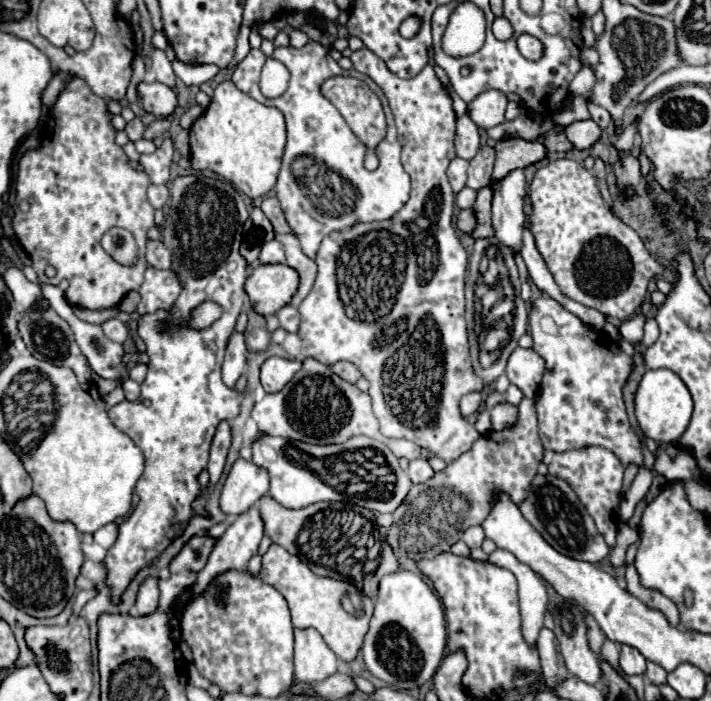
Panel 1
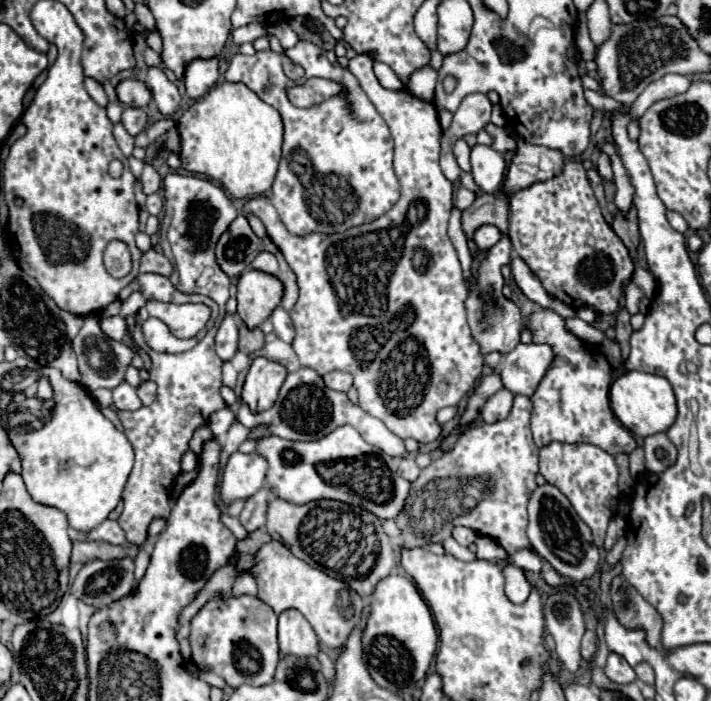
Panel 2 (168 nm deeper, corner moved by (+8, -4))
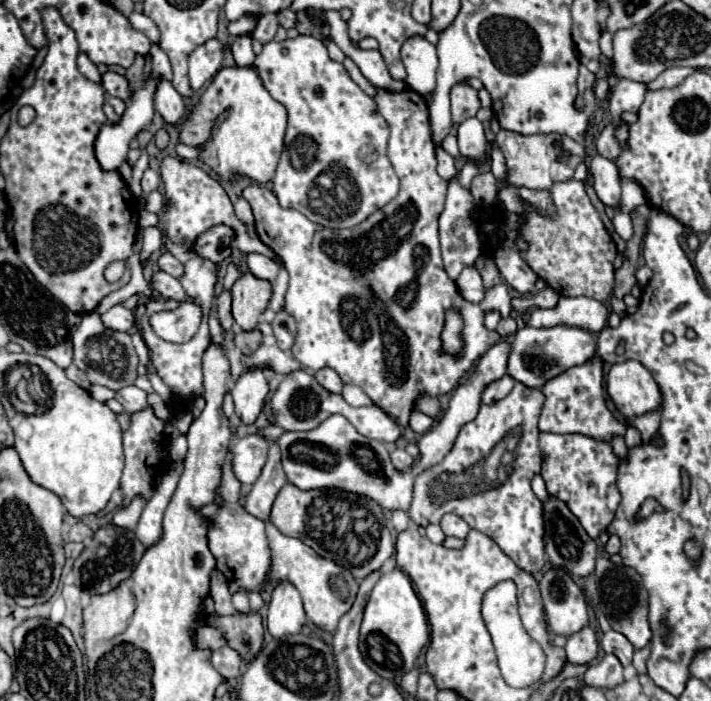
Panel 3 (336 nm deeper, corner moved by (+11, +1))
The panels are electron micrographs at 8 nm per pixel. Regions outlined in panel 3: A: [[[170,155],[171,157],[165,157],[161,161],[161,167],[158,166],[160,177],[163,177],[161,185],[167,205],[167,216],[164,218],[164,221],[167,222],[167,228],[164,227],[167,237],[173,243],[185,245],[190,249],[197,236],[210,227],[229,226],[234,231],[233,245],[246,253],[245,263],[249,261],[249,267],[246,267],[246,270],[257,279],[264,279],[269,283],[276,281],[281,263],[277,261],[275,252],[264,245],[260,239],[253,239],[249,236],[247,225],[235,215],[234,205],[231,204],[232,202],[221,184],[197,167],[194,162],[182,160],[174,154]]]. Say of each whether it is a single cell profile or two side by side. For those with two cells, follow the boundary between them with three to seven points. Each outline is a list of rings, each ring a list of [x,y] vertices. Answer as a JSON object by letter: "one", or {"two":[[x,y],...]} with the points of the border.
{"A":{"two":[[246,254],[249,252],[259,252],[276,259]]}}

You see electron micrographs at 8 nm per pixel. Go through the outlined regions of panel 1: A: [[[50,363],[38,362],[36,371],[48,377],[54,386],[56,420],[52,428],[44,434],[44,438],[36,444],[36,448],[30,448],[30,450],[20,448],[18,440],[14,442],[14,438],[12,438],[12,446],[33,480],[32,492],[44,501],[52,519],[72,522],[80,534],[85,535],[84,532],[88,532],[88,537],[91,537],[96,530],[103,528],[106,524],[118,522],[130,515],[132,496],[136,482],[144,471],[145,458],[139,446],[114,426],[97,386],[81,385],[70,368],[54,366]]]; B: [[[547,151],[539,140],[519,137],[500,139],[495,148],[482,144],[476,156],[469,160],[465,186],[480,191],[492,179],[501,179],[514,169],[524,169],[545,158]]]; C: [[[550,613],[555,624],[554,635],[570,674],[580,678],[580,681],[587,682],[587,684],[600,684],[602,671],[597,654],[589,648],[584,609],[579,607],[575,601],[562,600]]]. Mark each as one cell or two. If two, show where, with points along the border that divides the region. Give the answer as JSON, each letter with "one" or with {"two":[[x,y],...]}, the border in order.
{"A":"one","B":{"two":[[495,148],[491,175],[493,178]]},"C":"one"}

